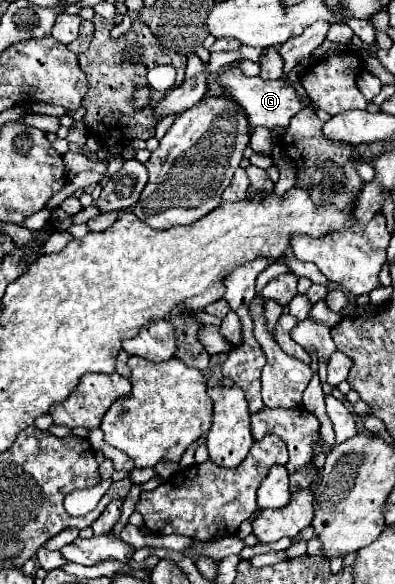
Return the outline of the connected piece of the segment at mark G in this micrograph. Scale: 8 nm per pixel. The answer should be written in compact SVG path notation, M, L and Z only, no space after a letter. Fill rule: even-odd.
M238 67L224 71L222 75L218 73L210 73L208 77L208 89L214 93L228 93L236 99L236 103L240 103L240 107L246 109L248 121L252 127L288 127L290 119L306 109L306 107L314 107L314 101L310 97L300 97L298 91L292 87L292 83L278 79L278 81L264 81L260 77L246 77Z

